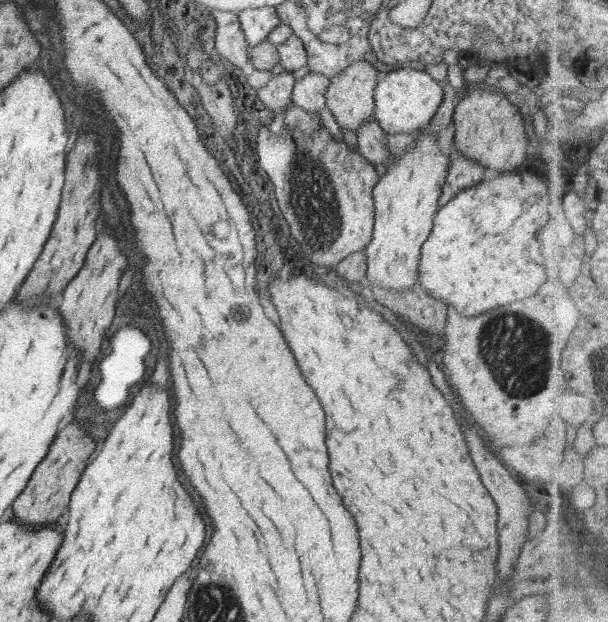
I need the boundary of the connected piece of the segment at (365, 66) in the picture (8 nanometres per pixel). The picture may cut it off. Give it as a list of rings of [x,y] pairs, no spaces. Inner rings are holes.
[[[354,61],[330,78],[330,84],[325,90],[326,105],[341,130],[354,131],[358,134],[358,128],[362,126],[362,123],[376,120],[374,118],[374,89],[380,77],[378,70],[369,62]]]

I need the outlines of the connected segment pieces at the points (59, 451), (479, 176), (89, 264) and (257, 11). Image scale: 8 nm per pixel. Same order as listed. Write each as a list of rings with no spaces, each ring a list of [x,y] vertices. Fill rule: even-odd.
[[[73,420],[67,424],[52,441],[48,454],[34,469],[24,490],[14,499],[10,518],[35,526],[57,522],[64,508],[69,505],[72,491],[76,488],[83,470],[94,457],[94,450],[94,439],[88,437],[88,432],[79,423]]]
[[[453,150],[449,154],[448,177],[446,183],[442,185],[442,194],[439,198],[439,206],[444,206],[458,192],[466,189],[466,186],[474,186],[483,181],[485,168],[470,157],[465,157],[463,153]]]
[[[106,228],[104,234],[98,236],[98,240],[92,244],[78,274],[75,274],[58,298],[57,310],[61,312],[60,316],[63,318],[65,328],[68,328],[69,342],[75,344],[75,348],[81,352],[80,363],[81,360],[92,362],[100,352],[100,344],[114,320],[118,286],[126,264],[128,260],[118,250],[118,240],[114,236],[114,230]]]
[[[275,7],[246,9],[238,17],[250,48],[266,41],[268,33],[282,24]]]

